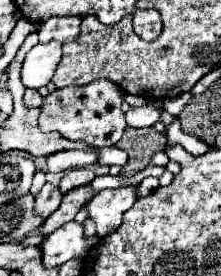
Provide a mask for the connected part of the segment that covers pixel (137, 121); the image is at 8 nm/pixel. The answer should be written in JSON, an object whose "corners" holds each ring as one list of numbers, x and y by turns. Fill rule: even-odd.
{"corners":[[139,106,139,108,129,108,127,112,127,124,131,128,153,126,159,118,161,118,161,110,157,106]]}

